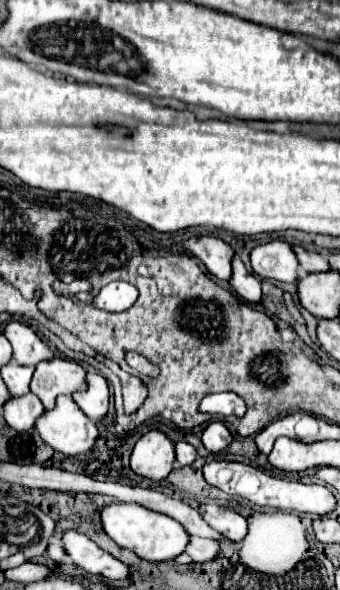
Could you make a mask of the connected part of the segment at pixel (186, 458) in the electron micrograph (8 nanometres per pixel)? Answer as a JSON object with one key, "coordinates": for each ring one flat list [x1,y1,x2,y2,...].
{"coordinates":[[179,441,175,445,175,453,177,453,177,465,185,467,185,465,191,465,195,459,197,459,197,451,193,445,189,445,187,441]]}

